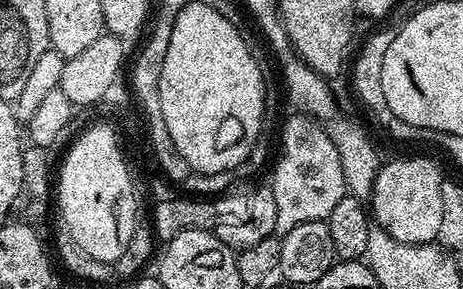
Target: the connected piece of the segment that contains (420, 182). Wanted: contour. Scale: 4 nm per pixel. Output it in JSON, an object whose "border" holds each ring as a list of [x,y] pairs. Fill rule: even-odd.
{"border":[[[395,159],[392,163],[384,162],[376,173],[376,181],[372,187],[369,198],[369,211],[374,222],[389,233],[398,243],[404,245],[431,245],[438,237],[438,230],[441,228],[442,205],[441,187],[445,175],[439,172],[439,167],[431,159]]]}

